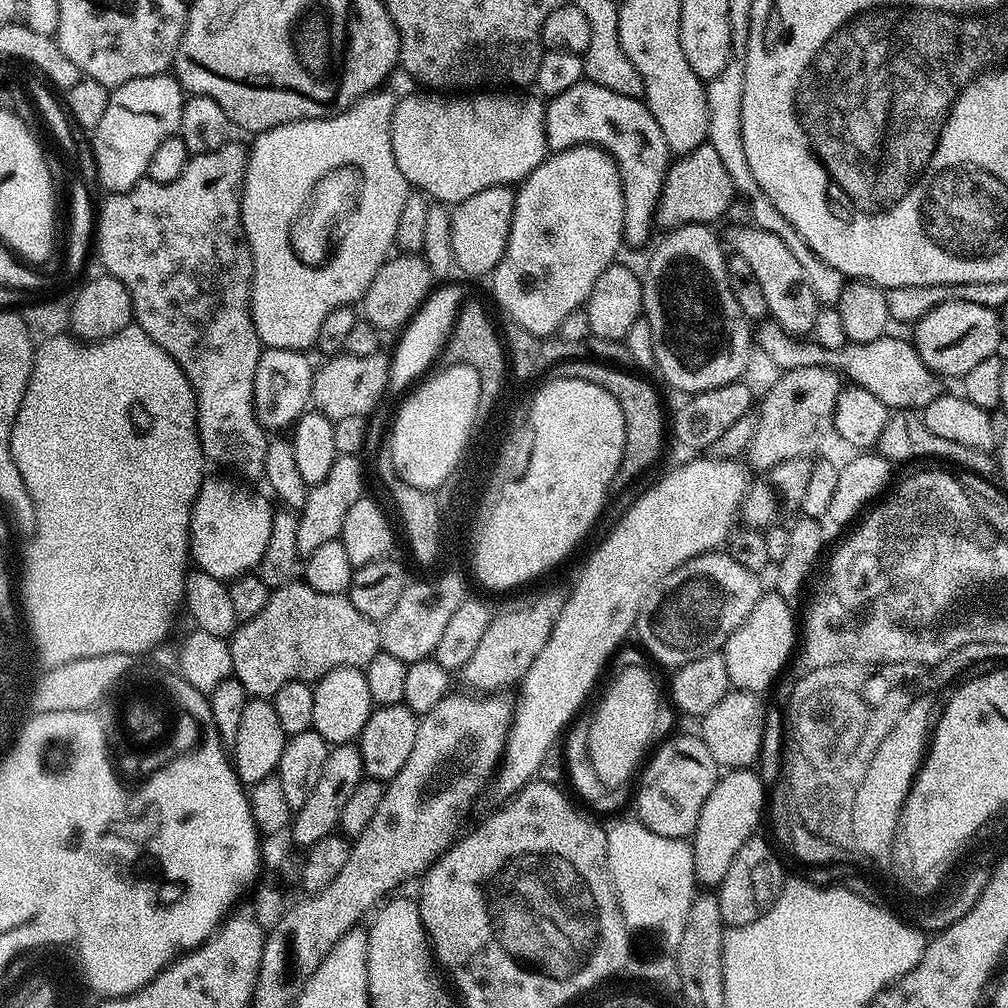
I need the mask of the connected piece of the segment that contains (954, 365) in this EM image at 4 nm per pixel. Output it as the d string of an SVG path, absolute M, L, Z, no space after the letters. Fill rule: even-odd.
M951 300L934 306L928 314L914 325L916 352L928 369L941 378L956 376L962 378L966 370L978 366L985 358L997 355L1000 348L1002 325L997 309L978 306L974 302Z

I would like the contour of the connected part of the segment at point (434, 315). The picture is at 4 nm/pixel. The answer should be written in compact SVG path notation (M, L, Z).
M444 284L441 288L440 285L433 287L428 297L420 303L420 307L412 315L412 319L404 325L399 333L401 336L400 341L396 344L396 353L391 353L390 356L388 386L393 393L395 391L403 393L409 385L419 381L433 367L431 364L438 360L443 353L448 336L452 333L456 315L460 313L460 307L465 303L466 295L464 296L464 288L460 284Z

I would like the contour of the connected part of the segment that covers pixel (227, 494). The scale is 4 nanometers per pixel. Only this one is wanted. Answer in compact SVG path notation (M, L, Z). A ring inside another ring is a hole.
M222 478L205 479L191 510L189 553L197 569L225 582L253 571L271 536L273 513L262 495Z

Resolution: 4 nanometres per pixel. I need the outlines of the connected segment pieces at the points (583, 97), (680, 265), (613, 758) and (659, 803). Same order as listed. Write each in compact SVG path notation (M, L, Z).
M581 82L547 101L544 133L553 153L575 148L577 144L593 144L611 156L620 171L624 195L623 243L646 243L656 224L656 207L670 163L668 143L662 138L662 129L654 122L647 103L643 99L626 98L626 94L614 94L606 86Z
M707 223L681 224L679 228L671 229L665 235L668 237L653 250L648 260L648 269L642 272L642 314L650 322L650 334L654 334L656 368L664 375L670 387L677 388L683 394L705 392L737 383L743 377L740 375L747 370L754 353L753 329L742 314L734 294L730 294L728 262L721 237L719 240L708 227Z
M632 664L613 678L588 724L590 762L594 762L594 770L602 778L605 789L627 784L632 775L637 775L636 767L652 740L659 712L660 692L652 685L652 676L646 669Z
M696 734L674 737L662 752L667 758L656 774L639 777L640 789L636 788L634 792L635 815L654 834L682 840L691 837L696 830L698 814L702 814L702 806L706 806L706 798L710 798L710 790L716 785L718 766Z

